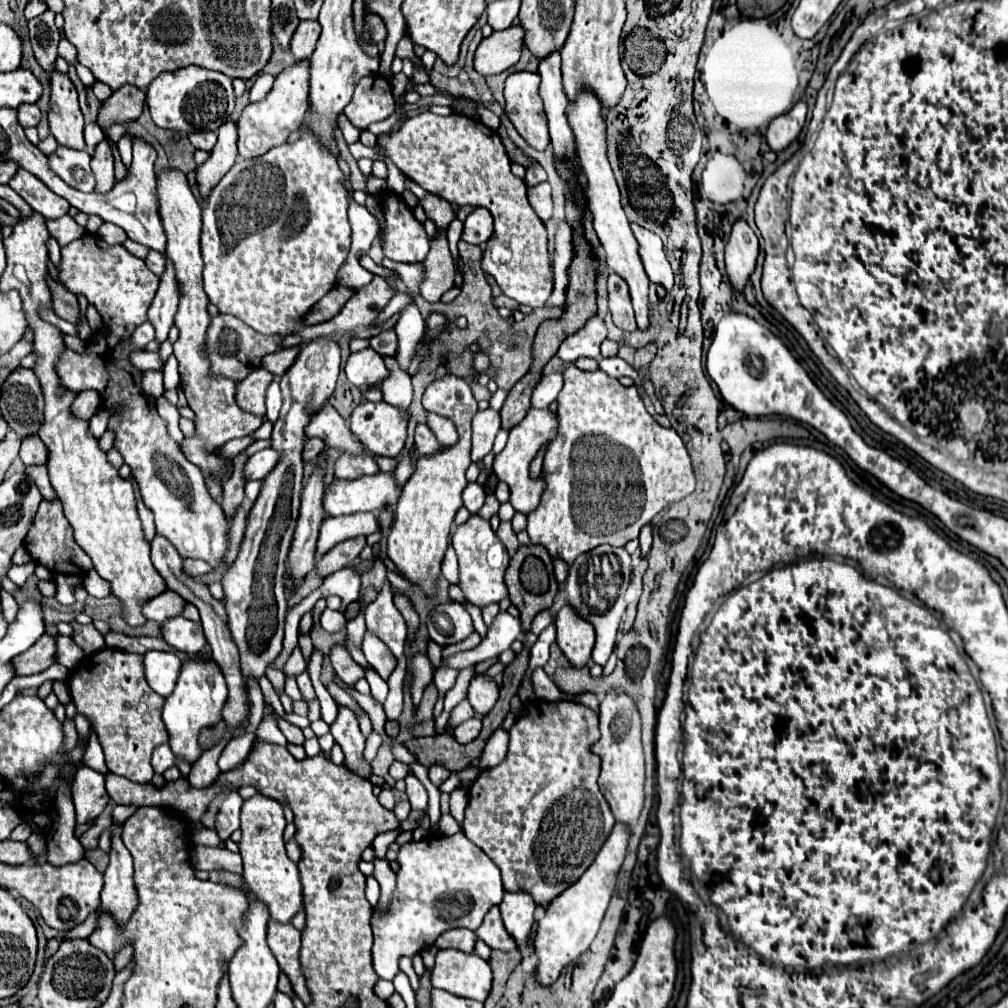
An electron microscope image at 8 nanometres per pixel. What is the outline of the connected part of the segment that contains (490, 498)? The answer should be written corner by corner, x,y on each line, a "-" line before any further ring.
487,495
487,501
485,501
485,505
479,509
479,515
485,517
485,519
491,519
491,515
495,515
497,509
499,509
497,497
495,497
495,495

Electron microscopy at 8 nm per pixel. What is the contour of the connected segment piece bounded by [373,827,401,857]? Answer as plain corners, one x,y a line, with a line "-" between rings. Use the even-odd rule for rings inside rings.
397,827
397,829
391,829
391,831
385,831
385,833
377,835
377,837
375,837
375,841
373,841
375,855
377,855
377,857
385,857
387,847
397,839
397,835
399,835
399,833
401,833
401,829

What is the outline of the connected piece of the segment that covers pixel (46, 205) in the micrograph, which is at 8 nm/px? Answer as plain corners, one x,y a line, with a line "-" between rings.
17,171
9,181
9,187
13,187
31,205
31,209
39,211
45,219
59,219
67,215
67,211
71,209
69,201
65,201
63,197
57,197
29,171

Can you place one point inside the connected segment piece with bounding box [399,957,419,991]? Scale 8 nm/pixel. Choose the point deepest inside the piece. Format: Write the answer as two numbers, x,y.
405,963

